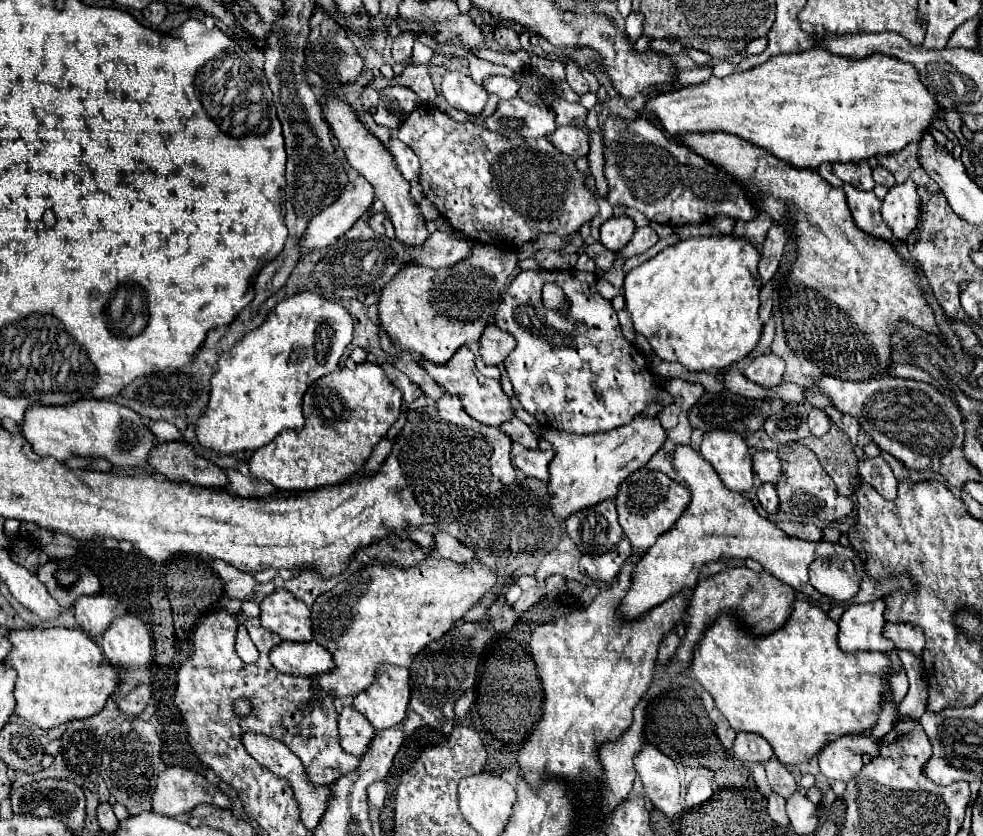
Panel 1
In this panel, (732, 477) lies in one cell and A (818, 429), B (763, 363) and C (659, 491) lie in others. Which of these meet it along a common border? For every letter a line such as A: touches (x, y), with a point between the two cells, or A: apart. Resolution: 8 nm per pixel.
A: apart
B: apart
C: apart

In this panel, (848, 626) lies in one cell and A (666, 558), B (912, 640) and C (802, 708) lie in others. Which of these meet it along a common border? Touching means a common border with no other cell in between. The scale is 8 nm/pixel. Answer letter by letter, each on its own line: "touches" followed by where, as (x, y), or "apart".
A: touches (864, 602)
B: touches (887, 637)
C: touches (855, 651)

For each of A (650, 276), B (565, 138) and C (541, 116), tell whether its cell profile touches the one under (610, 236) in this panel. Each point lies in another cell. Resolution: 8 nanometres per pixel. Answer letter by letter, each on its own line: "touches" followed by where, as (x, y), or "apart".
A: apart
B: apart
C: apart

